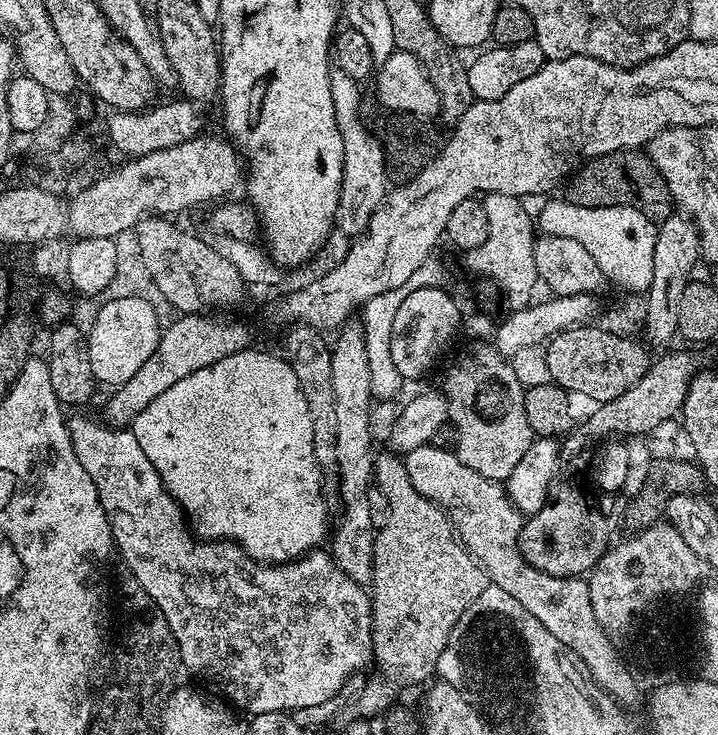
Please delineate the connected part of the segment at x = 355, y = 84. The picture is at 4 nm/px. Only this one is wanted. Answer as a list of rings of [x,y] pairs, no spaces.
[[[338,67],[330,74],[330,98],[334,98],[334,118],[338,134],[342,134],[342,190],[336,211],[335,227],[340,228],[348,238],[356,238],[367,232],[370,218],[382,206],[390,191],[390,181],[384,169],[384,149],[381,141],[372,137],[370,129],[364,125],[364,116],[360,113],[361,81],[350,78]]]

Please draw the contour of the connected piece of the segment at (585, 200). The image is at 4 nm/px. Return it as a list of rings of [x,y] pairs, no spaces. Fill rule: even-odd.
[[[640,150],[611,152],[596,156],[593,160],[585,160],[572,173],[566,187],[567,200],[578,206],[601,208],[628,204],[642,210],[642,214],[646,214],[646,218],[650,218],[657,226],[674,215],[674,201],[666,186],[666,178],[658,174],[654,162]]]

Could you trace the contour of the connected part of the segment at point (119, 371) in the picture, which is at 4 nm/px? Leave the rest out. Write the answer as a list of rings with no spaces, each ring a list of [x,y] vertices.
[[[117,298],[105,300],[98,310],[94,328],[88,333],[88,353],[90,368],[94,370],[94,378],[101,385],[119,386],[130,382],[138,370],[154,354],[160,341],[162,329],[154,306],[142,298]]]

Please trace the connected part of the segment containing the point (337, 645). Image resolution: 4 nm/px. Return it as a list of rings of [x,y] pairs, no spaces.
[[[76,416],[67,421],[70,442],[74,442],[74,454],[78,454],[78,462],[90,474],[94,486],[98,490],[98,498],[108,515],[108,521],[112,527],[112,542],[118,556],[124,559],[124,564],[129,568],[131,579],[136,580],[146,590],[146,594],[158,609],[160,615],[166,618],[170,630],[176,639],[176,645],[180,651],[180,659],[183,660],[185,669],[190,673],[197,672],[204,680],[217,684],[223,695],[237,709],[245,708],[248,714],[270,714],[271,712],[287,712],[291,714],[296,708],[319,706],[327,699],[334,699],[341,695],[344,683],[355,672],[360,672],[364,667],[373,663],[372,658],[372,598],[360,584],[355,584],[346,573],[336,564],[331,555],[324,550],[305,552],[299,560],[290,560],[287,564],[262,564],[244,553],[239,544],[226,540],[206,540],[197,538],[190,531],[190,525],[184,515],[180,503],[166,490],[158,470],[154,470],[154,462],[146,458],[142,446],[138,446],[138,438],[127,427],[113,426],[103,419],[91,420],[88,416]]]

